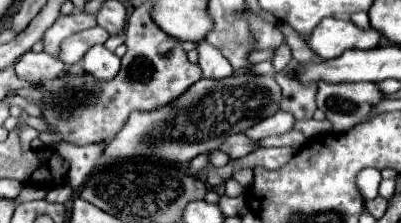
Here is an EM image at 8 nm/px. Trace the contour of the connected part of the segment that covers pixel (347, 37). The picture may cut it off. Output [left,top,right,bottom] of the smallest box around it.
[309,19,381,59]

